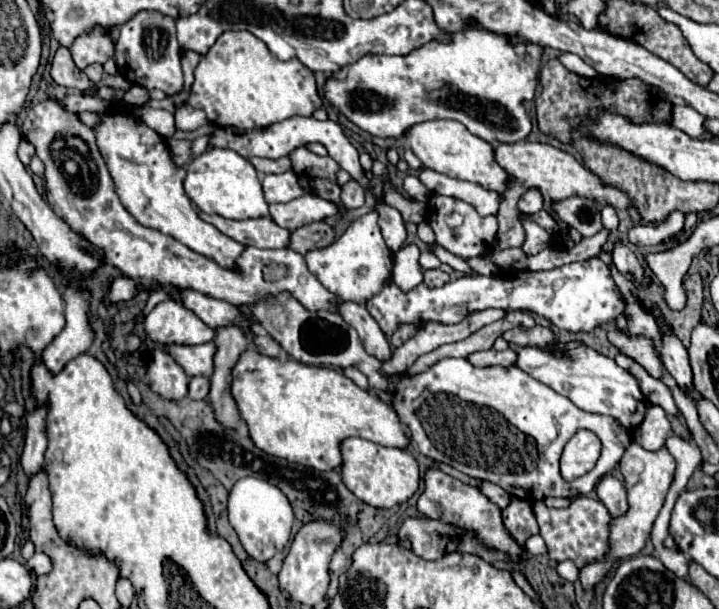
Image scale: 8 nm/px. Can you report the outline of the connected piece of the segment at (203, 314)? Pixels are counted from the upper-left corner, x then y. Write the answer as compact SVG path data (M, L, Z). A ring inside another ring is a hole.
M184 289L184 291L176 293L174 297L180 299L188 309L192 309L212 329L216 329L220 325L232 325L232 323L242 323L248 327L248 319L232 303L214 299L210 295L204 295L204 293L192 291L192 289Z

